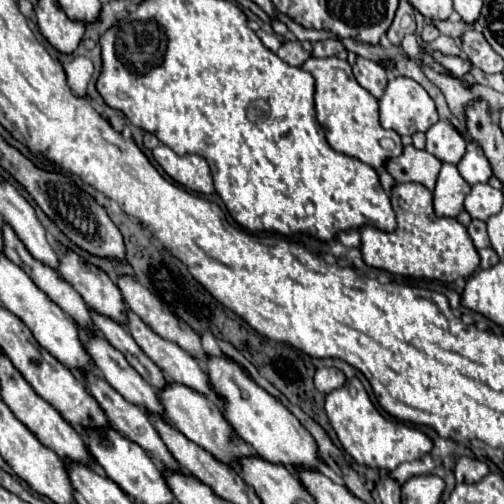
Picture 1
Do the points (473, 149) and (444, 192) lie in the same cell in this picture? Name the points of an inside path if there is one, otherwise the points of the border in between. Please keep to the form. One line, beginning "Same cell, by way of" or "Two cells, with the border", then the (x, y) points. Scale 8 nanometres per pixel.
Two cells, with the border (457, 165), (458, 172), (460, 172), (462, 178), (464, 178), (464, 180), (466, 180), (466, 182), (468, 182), (468, 184), (470, 184), (471, 187)

